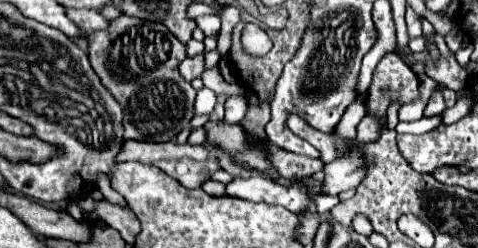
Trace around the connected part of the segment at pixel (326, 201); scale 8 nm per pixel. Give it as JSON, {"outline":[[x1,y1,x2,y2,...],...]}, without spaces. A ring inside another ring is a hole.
{"outline":[[318,195,318,197,314,199,314,203,316,203,318,213,324,215,324,213,328,213,334,205,338,205,340,199,338,199,338,197,330,197,330,195]]}

